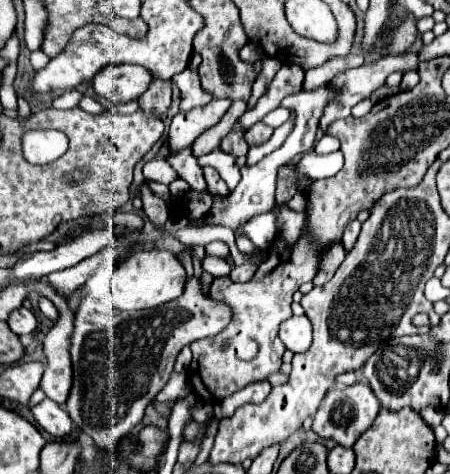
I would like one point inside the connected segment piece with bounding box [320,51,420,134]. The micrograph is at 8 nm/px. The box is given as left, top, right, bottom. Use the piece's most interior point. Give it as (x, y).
(357, 84)

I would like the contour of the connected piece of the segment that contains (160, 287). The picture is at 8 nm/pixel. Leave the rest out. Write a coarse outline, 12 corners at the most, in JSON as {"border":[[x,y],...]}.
{"border":[[166,249],[136,251],[110,281],[120,311],[182,295],[186,271]]}

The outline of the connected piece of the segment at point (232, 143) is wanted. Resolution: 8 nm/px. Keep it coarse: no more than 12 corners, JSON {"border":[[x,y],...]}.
{"border":[[238,125],[222,139],[220,149],[236,157],[248,153]]}

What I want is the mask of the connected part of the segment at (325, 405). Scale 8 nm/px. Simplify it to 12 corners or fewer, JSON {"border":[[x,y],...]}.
{"border":[[366,383],[332,389],[312,431],[352,447],[380,403]]}

